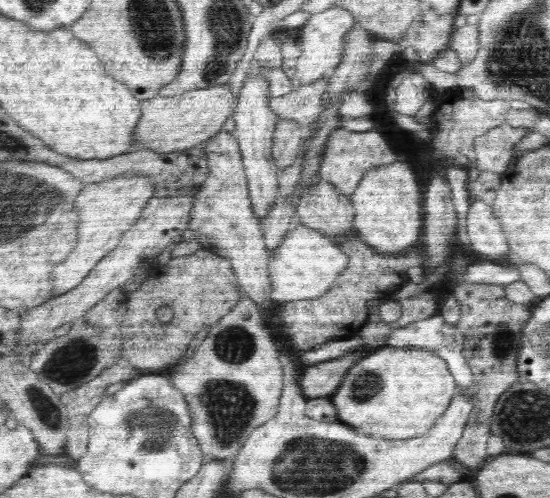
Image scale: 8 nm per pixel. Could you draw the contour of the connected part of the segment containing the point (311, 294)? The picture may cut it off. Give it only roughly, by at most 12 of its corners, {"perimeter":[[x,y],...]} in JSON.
{"perimeter":[[295,223],[268,260],[278,304],[320,298],[348,256]]}

